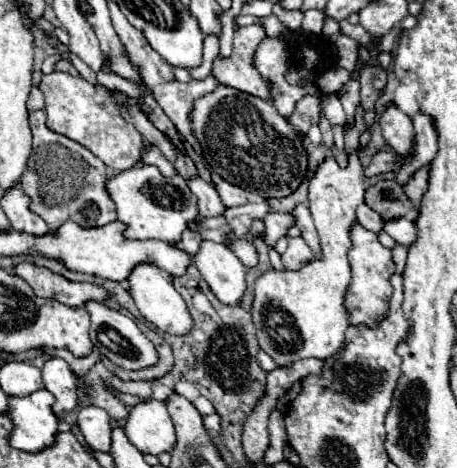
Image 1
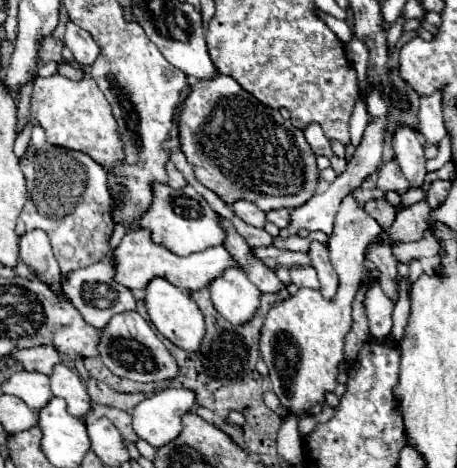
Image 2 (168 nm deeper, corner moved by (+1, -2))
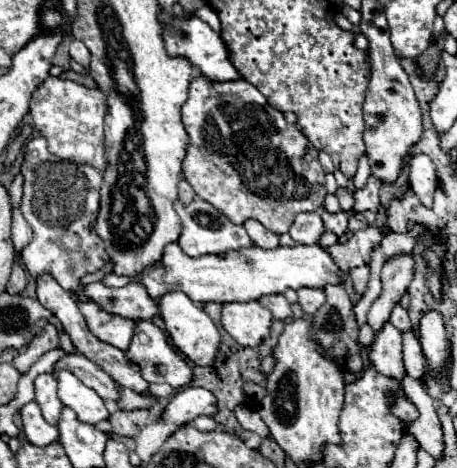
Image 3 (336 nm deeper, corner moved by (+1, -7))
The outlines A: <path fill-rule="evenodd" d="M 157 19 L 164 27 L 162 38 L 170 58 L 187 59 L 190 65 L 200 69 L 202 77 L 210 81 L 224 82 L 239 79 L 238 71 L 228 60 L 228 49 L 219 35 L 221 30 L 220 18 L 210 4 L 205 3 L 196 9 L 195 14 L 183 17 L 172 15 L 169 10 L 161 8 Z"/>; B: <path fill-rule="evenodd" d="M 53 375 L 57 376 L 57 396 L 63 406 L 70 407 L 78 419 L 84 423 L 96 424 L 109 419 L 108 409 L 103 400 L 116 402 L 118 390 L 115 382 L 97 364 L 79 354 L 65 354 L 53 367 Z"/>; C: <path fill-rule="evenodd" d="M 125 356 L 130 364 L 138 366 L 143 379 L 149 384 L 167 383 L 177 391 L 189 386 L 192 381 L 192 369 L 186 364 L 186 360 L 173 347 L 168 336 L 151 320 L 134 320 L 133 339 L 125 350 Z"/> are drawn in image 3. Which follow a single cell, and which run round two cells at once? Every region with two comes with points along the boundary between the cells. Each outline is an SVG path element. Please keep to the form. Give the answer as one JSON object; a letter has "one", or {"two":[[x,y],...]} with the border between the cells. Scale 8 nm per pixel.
{"A":{"two":[[194,14],[206,22],[218,32]]},"B":{"two":[[57,375],[61,369],[69,370],[89,386],[102,400]]},"C":"one"}

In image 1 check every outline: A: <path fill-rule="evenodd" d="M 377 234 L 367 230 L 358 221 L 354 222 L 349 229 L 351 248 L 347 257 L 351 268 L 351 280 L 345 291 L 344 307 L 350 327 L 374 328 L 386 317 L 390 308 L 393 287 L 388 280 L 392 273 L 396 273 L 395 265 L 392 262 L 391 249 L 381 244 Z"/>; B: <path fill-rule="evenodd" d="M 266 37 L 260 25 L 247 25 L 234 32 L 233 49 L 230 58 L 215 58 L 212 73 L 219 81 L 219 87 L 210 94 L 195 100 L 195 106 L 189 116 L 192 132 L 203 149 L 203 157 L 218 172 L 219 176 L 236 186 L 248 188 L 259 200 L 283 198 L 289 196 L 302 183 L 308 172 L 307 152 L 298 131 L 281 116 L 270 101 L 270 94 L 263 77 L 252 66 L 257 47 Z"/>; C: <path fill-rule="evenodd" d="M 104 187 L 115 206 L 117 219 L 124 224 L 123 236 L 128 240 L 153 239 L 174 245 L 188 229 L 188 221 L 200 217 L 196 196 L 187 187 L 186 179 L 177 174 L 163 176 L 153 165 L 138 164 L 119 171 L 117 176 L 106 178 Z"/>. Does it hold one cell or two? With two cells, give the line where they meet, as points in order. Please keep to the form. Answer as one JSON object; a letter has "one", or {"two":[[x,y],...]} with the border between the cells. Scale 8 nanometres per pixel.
{"A":"one","B":{"two":[[220,83],[245,91],[269,100]]},"C":"one"}

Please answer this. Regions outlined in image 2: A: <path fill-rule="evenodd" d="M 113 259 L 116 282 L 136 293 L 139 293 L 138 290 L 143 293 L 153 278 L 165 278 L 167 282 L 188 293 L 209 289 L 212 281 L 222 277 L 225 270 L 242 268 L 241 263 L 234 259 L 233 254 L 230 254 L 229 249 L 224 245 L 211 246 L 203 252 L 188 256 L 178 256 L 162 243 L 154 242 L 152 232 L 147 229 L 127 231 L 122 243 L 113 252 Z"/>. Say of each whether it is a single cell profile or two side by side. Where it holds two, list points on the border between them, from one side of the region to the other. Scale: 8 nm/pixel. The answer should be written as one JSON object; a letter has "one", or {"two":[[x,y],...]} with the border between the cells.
{"A":"one"}

